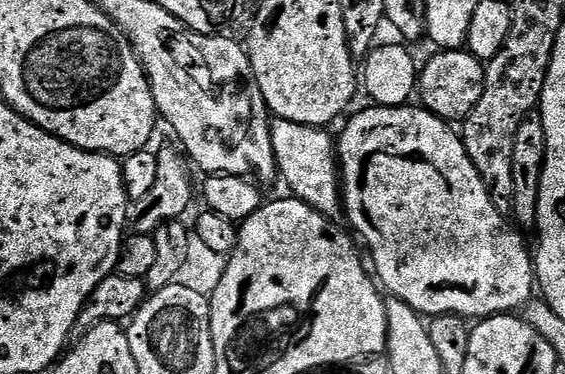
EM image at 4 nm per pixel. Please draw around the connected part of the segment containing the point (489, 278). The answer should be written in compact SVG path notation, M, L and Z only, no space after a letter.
M368 105L365 111L360 111L344 127L344 132L338 135L338 158L340 160L340 182L342 184L342 211L352 222L351 230L362 240L363 246L372 250L372 259L376 262L374 275L382 284L383 290L389 296L406 301L422 317L435 317L437 315L459 315L468 321L488 319L492 315L507 315L527 308L533 302L534 292L538 287L534 255L524 248L524 239L521 232L510 222L509 216L503 215L494 205L478 169L474 169L474 161L464 148L463 138L458 134L451 122L439 119L433 111L423 106L405 105L401 107L382 107Z

